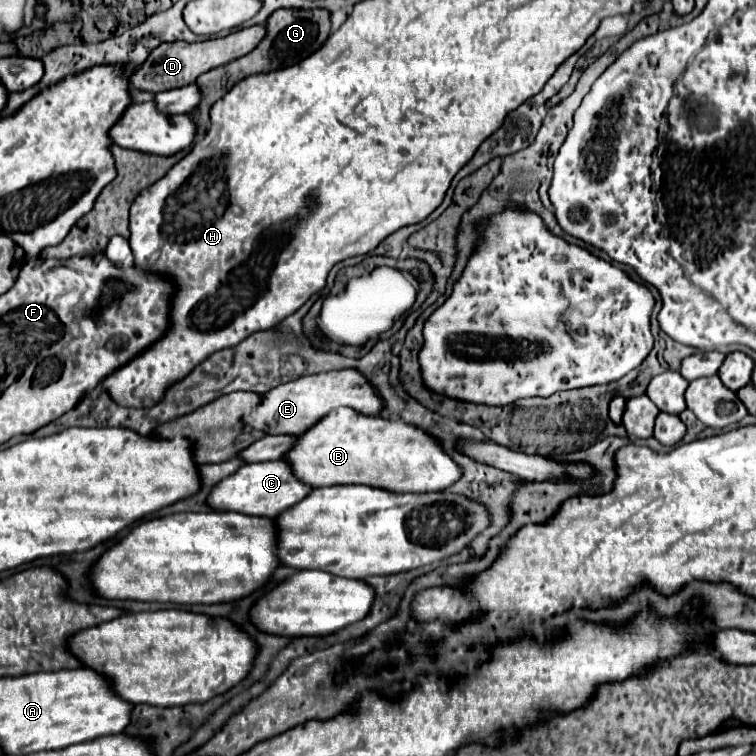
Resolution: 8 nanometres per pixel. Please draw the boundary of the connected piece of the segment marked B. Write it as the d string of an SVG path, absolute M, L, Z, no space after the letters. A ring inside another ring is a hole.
M346 407L330 411L300 437L302 439L298 439L298 443L290 449L286 459L292 463L294 475L312 487L364 483L396 493L424 493L448 489L450 485L454 485L454 481L458 481L458 477L462 477L462 467L444 451L438 437L430 437L430 433L414 425L402 425L396 421L386 421L382 417L366 417Z

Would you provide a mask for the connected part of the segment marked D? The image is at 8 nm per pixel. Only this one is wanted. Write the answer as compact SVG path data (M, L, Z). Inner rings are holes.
M256 25L256 27L234 31L226 37L216 37L216 39L208 39L200 43L186 43L186 41L162 43L154 51L150 51L150 57L140 67L134 69L134 73L130 75L130 87L138 91L158 93L158 91L190 85L196 81L198 75L210 69L216 69L218 65L228 65L230 61L236 61L238 57L244 57L246 53L250 53L262 41L264 35L266 35L266 29Z

